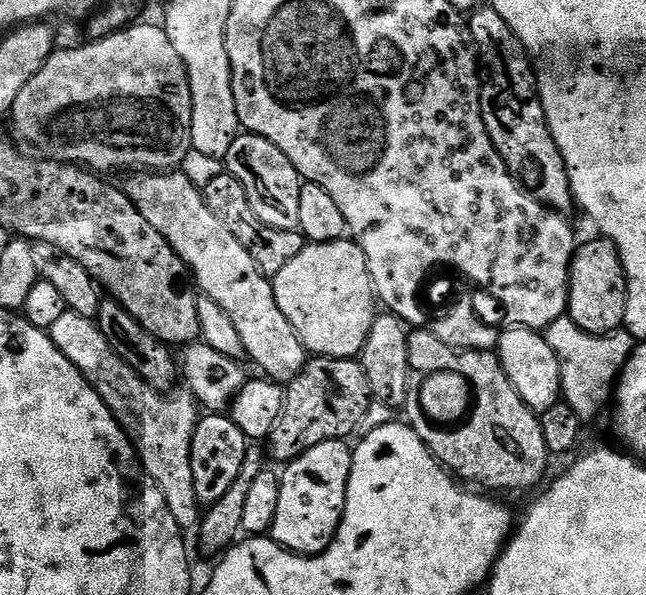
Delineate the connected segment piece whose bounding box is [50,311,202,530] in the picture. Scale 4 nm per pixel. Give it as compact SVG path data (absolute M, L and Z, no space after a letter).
M66 311L54 323L50 335L54 346L58 346L58 350L62 350L68 361L87 378L89 386L102 397L116 421L122 425L140 457L140 465L148 471L150 478L154 478L158 490L162 490L162 498L166 498L166 506L170 506L170 514L174 514L178 526L182 530L195 529L201 521L202 505L198 502L198 494L194 494L194 473L190 470L190 442L198 419L198 405L192 393L187 390L173 390L165 394L142 382L139 374L112 349L110 342L106 342L99 323L90 318L82 318L82 314Z

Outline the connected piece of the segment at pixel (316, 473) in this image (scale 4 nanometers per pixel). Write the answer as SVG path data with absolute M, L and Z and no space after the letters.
M344 440L322 442L291 461L280 476L278 514L270 533L271 540L300 556L317 556L334 542L344 517L346 490L352 469L352 448Z

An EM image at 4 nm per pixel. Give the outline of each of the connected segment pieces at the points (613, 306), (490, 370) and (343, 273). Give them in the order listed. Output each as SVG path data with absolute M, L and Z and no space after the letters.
M607 238L588 240L572 255L572 277L568 283L568 315L582 330L595 336L610 336L624 328L628 279L615 242Z
M424 326L409 331L408 341L410 364L444 366L420 378L413 378L412 385L408 387L406 414L418 414L418 410L426 408L450 408L456 416L476 416L472 422L440 422L428 418L415 420L410 427L416 431L418 438L422 438L433 456L453 476L492 494L528 492L538 487L548 472L550 461L546 438L542 438L539 415L522 402L499 355L495 351L458 350L454 346L446 346L446 342Z
M348 238L329 244L309 243L302 250L302 254L298 254L298 258L292 259L286 267L278 270L278 274L271 277L271 281L278 310L286 314L290 326L294 326L305 349L312 356L359 357L362 346L370 334L370 326L378 315L378 297L368 269L368 259L357 244Z

